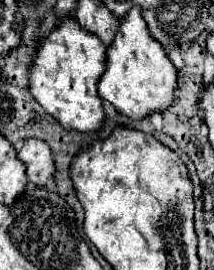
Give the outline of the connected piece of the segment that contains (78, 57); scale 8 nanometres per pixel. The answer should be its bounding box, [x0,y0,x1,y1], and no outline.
[30,19,106,133]

